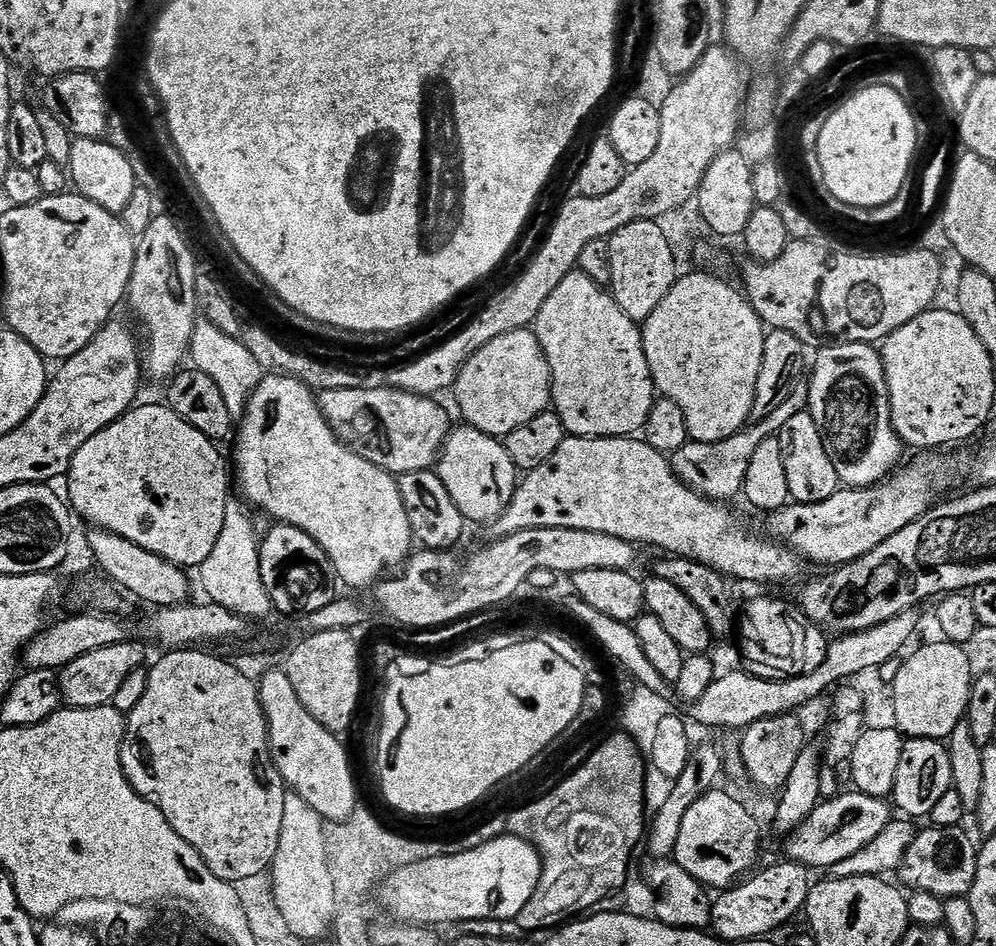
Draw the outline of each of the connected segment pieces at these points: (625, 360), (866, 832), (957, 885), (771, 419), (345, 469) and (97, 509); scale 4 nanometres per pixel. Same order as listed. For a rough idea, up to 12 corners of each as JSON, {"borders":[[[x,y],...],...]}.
{"borders":[[[574,270],[534,331],[567,435],[635,437],[644,333]],[[855,790],[819,803],[787,837],[787,859],[827,870],[893,819]],[[963,827],[915,833],[899,883],[946,901],[967,896],[977,841]],[[794,394],[722,442],[693,440],[671,453],[676,479],[732,502],[758,442],[805,411]],[[265,375],[239,495],[371,589],[414,548],[397,477]],[[133,406],[74,454],[67,503],[185,570],[230,468],[174,410]]]}

